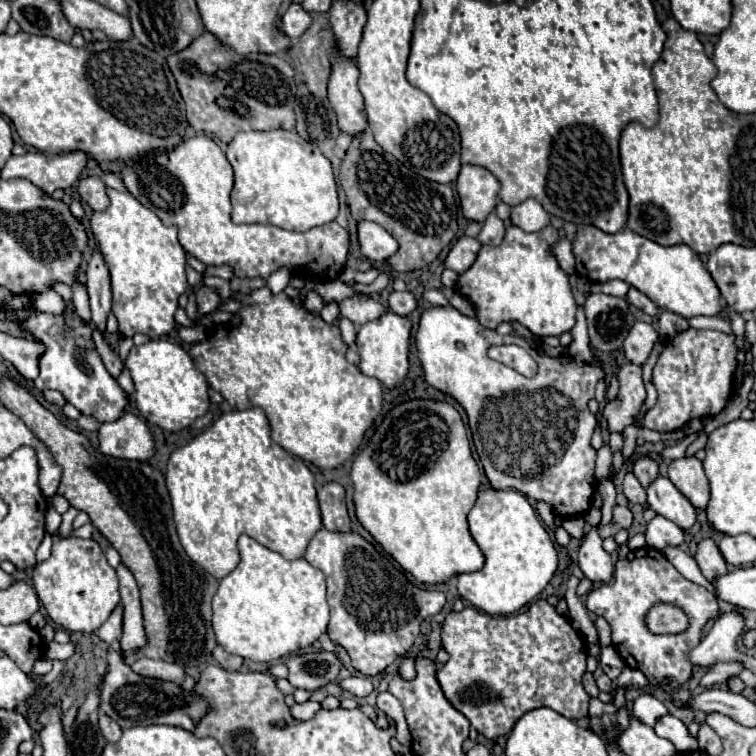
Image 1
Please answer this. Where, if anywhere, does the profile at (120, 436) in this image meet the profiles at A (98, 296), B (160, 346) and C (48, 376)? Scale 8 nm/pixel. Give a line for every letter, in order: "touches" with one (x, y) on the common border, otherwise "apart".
A: apart
B: touches (143, 418)
C: touches (116, 419)

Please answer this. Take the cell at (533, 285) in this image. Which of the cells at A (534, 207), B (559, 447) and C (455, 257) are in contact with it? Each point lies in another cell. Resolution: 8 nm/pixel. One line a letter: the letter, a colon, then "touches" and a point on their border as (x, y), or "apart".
A: touches (529, 231)
B: touches (483, 325)
C: touches (474, 261)

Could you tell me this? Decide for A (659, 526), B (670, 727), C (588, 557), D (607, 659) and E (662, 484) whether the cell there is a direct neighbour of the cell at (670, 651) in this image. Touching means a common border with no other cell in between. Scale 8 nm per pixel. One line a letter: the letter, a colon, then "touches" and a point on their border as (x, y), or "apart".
A: touches (654, 547)
B: apart
C: touches (611, 579)
D: touches (618, 653)
E: apart

